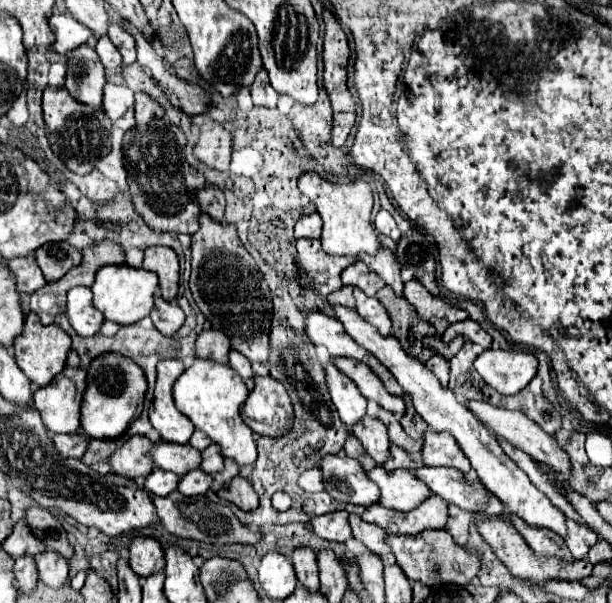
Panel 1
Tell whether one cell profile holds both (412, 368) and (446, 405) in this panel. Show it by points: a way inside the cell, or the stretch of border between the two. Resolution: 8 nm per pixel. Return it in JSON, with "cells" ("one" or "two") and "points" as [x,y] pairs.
{"cells":"one","points":[[429,387]]}

